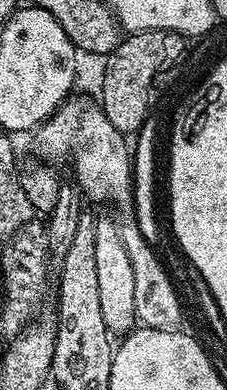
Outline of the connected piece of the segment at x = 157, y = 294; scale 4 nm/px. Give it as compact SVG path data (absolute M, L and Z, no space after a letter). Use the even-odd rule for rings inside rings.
M69 96L49 119L37 127L34 147L39 158L54 161L70 161L74 169L75 183L87 200L108 201L114 205L116 222L120 229L121 244L127 250L135 278L135 318L146 327L161 331L175 330L181 323L182 299L171 283L163 260L158 259L151 244L145 241L134 215L132 199L132 153L125 134L108 121L102 107L84 98Z

